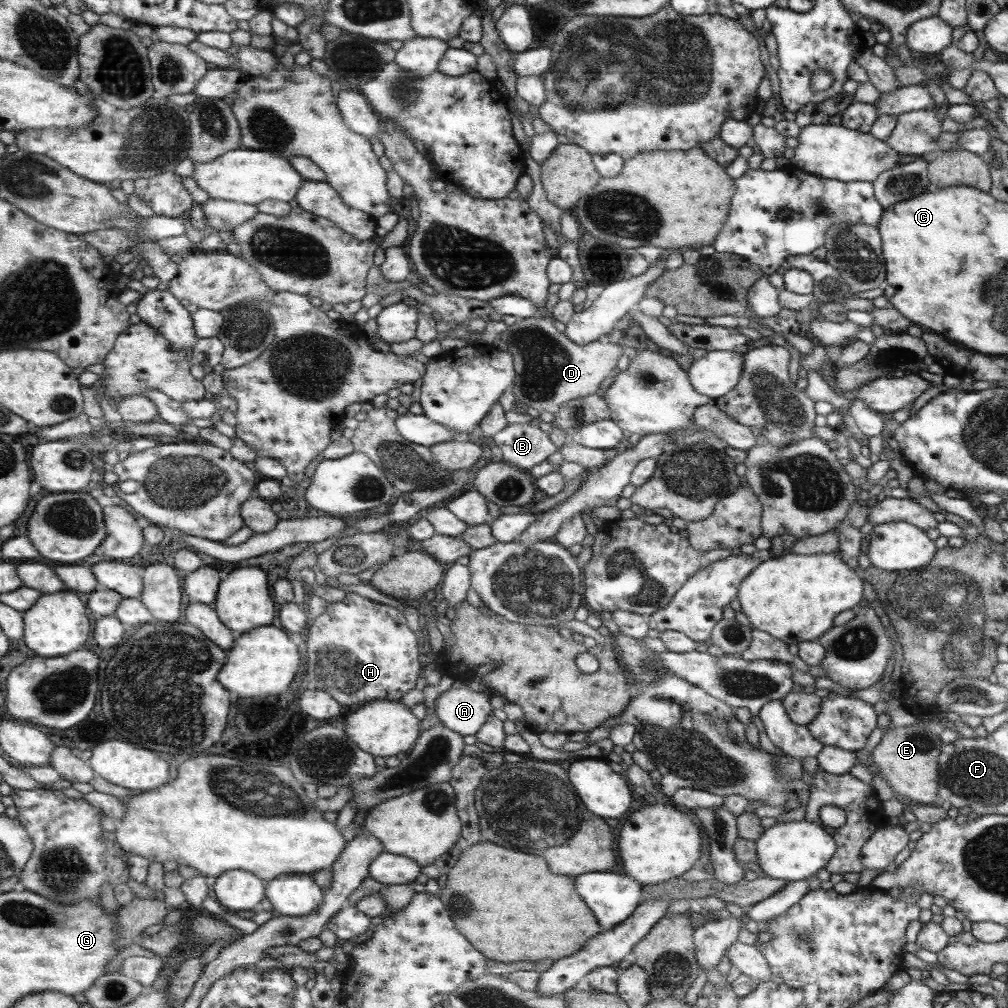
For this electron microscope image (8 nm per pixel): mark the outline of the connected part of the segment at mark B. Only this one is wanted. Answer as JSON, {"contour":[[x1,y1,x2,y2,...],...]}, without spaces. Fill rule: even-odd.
{"contour":[[530,422,507,424,491,440,501,449,503,463,525,472,557,450]]}

